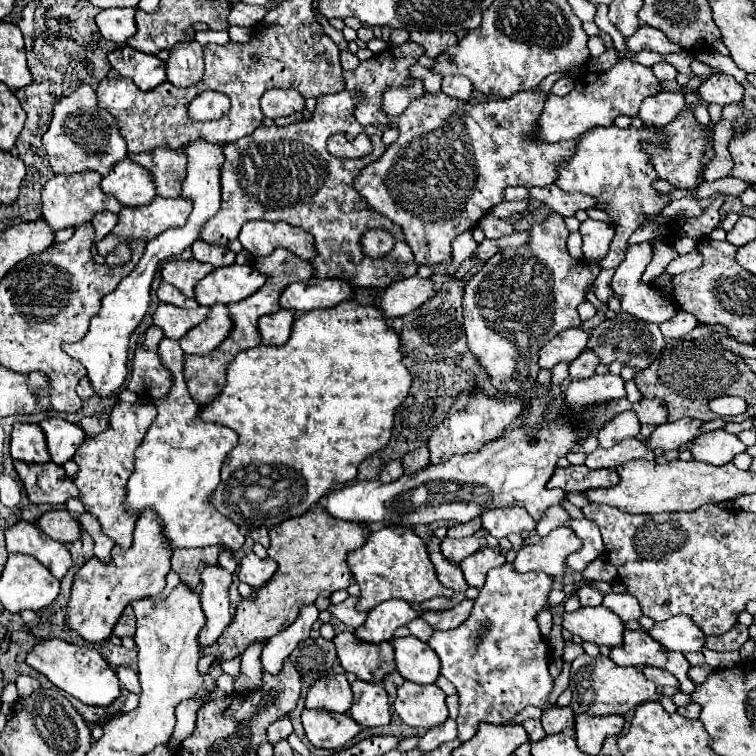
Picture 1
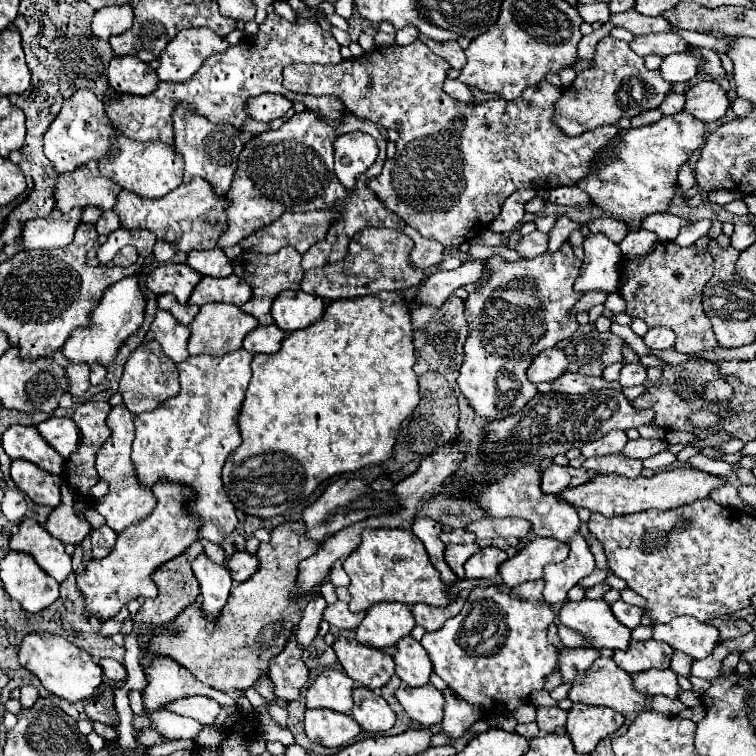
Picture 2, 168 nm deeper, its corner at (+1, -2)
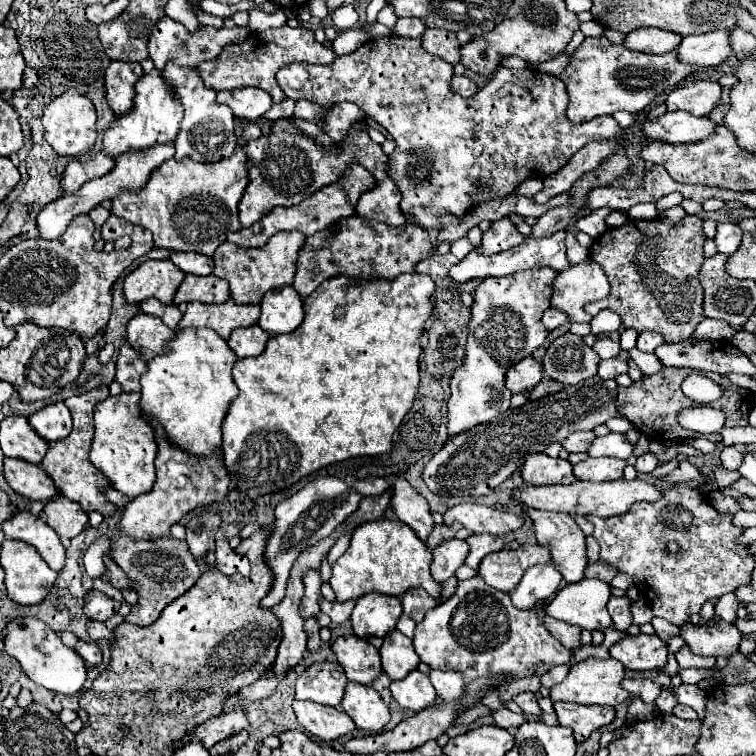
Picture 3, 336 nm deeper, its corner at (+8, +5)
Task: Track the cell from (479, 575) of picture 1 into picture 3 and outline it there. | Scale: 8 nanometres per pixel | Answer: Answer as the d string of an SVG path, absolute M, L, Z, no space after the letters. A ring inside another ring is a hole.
M469 535L467 539L467 545L469 545L469 557L465 559L465 565L477 569L481 559L489 553L495 553L495 551L501 551L505 547L503 539L501 537L495 537L495 535Z

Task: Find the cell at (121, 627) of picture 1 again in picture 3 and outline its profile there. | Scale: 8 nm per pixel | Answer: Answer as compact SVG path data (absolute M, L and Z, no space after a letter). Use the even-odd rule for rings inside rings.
M91 589L87 591L87 597L85 597L85 605L83 605L83 611L89 619L97 619L97 621L107 621L111 615L115 615L119 611L119 601L107 597L105 593L97 591L97 589Z

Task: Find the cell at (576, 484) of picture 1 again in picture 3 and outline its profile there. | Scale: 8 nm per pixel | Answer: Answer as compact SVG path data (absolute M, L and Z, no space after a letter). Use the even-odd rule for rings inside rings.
M545 453L527 455L521 465L521 477L529 485L557 485L573 483L571 465L565 459L551 459Z

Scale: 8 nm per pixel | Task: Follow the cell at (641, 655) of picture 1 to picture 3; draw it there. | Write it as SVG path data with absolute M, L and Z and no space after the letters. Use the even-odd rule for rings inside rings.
M637 635L637 637L625 637L617 641L611 649L611 657L621 661L623 667L633 669L633 671L647 671L647 669L657 669L665 667L667 663L667 647L663 641L653 635Z

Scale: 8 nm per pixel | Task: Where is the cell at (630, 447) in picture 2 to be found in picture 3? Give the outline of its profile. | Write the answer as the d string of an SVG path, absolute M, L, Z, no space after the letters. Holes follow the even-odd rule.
M609 433L605 437L595 437L591 447L587 449L589 457L619 457L629 459L633 453L633 445L625 439L623 433Z

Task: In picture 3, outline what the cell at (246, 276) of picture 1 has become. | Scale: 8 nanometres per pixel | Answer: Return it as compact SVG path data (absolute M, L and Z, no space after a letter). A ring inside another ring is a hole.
M213 273L207 275L207 277L185 275L183 283L175 291L173 305L191 303L191 301L199 301L199 303L221 303L221 301L227 301L229 295L231 293L229 293L227 281L215 277Z

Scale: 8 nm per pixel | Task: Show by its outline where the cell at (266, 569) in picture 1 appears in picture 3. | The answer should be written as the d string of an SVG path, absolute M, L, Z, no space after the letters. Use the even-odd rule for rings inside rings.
M217 541L215 545L215 565L213 565L217 571L225 573L225 575L247 575L249 573L249 561L247 557L241 557L237 555L227 541Z

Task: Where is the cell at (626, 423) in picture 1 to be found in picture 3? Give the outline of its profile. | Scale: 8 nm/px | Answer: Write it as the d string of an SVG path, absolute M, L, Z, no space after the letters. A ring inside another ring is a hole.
M577 431L571 437L567 437L561 445L563 445L563 449L567 453L581 453L581 451L585 451L591 445L593 439L595 439L593 431Z

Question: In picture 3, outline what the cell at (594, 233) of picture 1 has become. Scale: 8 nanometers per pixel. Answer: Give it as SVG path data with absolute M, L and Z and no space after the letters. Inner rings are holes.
M587 259L581 265L557 273L553 281L551 307L563 311L571 323L589 323L593 317L585 313L585 305L605 299L609 291L611 285L603 269Z

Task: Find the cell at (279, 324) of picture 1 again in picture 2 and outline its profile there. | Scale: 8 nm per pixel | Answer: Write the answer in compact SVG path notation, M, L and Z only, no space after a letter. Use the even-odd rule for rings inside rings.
M276 324L270 326L258 326L244 338L244 348L252 354L274 354L280 350L280 344L284 340L284 332L278 330Z

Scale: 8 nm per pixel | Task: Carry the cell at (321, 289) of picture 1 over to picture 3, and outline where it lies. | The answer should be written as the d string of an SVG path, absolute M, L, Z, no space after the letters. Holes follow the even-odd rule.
M293 287L267 291L261 301L261 317L257 325L269 335L291 333L303 321L303 301Z

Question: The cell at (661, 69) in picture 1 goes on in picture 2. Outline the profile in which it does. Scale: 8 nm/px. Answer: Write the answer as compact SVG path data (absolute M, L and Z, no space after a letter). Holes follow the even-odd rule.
M682 52L682 54L670 54L670 56L666 56L662 60L660 74L670 84L688 82L688 80L696 78L696 66L698 66L698 62L700 62L700 58L688 56L686 52Z

